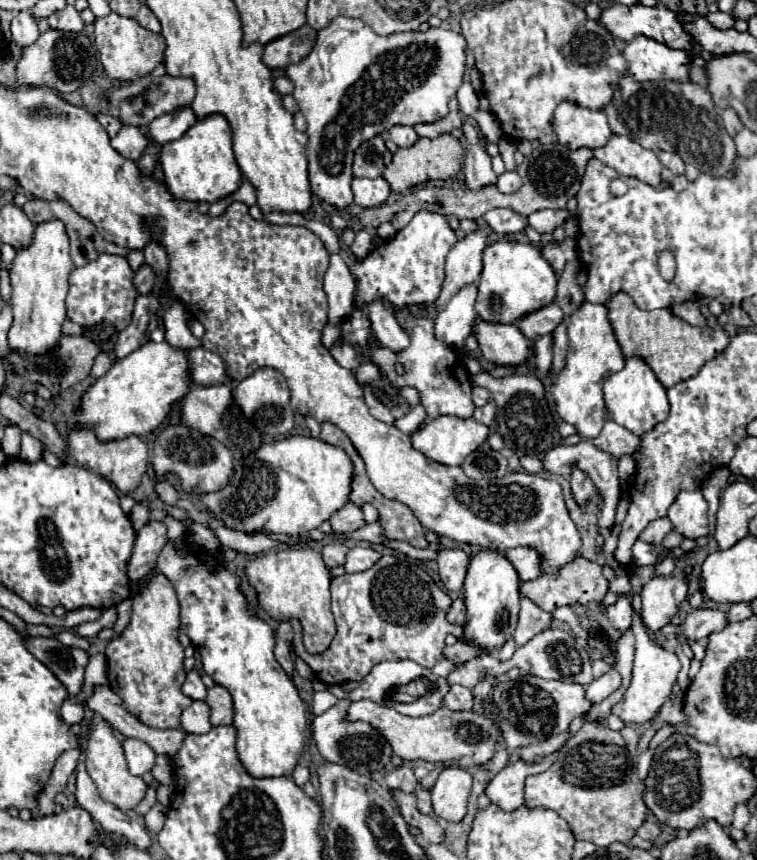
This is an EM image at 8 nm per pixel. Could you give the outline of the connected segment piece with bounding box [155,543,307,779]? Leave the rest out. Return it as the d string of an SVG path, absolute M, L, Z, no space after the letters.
M167 543L161 551L155 573L165 575L175 587L181 603L181 633L187 633L201 651L203 671L233 697L237 755L245 771L257 779L291 777L303 753L305 703L273 655L273 629L249 611L247 599L239 591L239 577L225 567L213 573L195 551L181 557L173 543Z

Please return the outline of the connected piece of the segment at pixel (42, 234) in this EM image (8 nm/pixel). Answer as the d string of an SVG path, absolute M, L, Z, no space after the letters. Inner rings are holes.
M47 221L37 225L33 243L17 251L11 275L13 287L13 325L9 329L9 347L21 355L43 355L59 343L63 321L67 319L65 297L69 291L69 273L73 261L69 257L69 239L61 221Z

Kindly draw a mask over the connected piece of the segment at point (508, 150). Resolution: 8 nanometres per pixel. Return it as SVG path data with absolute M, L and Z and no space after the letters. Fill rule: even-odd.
M501 139L499 141L499 151L501 151L501 157L505 161L505 167L509 171L515 171L517 165L515 165L515 159L513 159L513 151L515 151L515 143L509 141L509 139Z

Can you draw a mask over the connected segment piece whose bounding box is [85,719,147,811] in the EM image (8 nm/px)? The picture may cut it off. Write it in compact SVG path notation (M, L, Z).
M99 719L91 737L89 737L89 743L87 743L87 773L91 775L91 779L95 781L101 797L109 803L113 803L115 807L119 807L121 811L131 811L145 795L145 789L147 785L143 783L141 777L135 777L129 773L127 769L127 763L125 763L125 753L123 753L123 747L121 747L121 741L113 735L113 729L107 721Z

